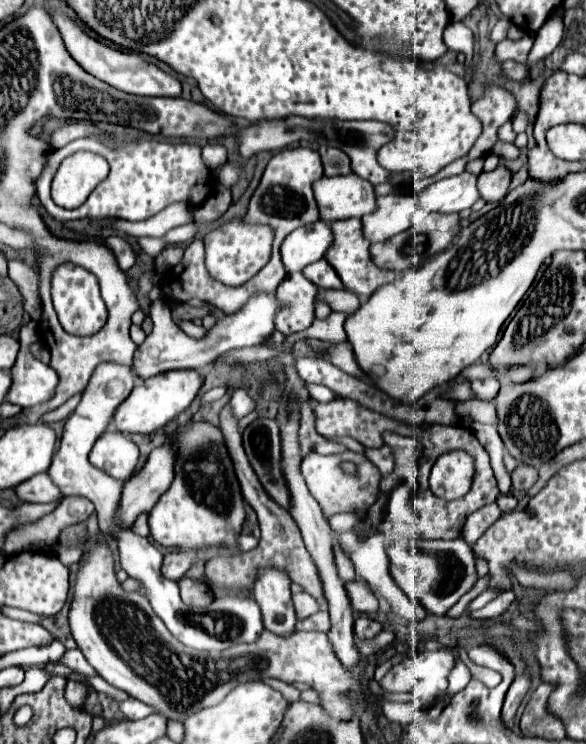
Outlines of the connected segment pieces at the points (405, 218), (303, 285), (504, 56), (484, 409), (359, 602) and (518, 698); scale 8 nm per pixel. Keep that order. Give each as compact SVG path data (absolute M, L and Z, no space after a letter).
M390 194L376 200L376 210L362 218L364 238L372 244L390 240L392 236L410 228L410 218L416 210L416 198L404 194Z
M302 272L288 274L276 290L276 298L282 304L274 320L276 330L284 334L284 328L290 328L290 332L308 328L310 322L314 322L316 292L318 288L310 280L306 280Z
M524 34L522 40L502 40L496 44L496 60L498 62L504 62L504 60L516 60L516 62L526 62L528 58L528 52L532 48L532 42L534 42L534 34Z
M468 400L468 402L454 402L456 414L462 418L470 418L472 422L482 424L496 424L496 408L492 402L480 402L480 400Z
M356 578L352 582L346 582L346 592L356 612L376 612L378 610L378 598L368 588L366 580Z
M528 674L514 678L514 682L510 684L510 688L508 688L508 692L506 692L504 708L502 708L502 720L504 720L506 724L516 716L516 710L518 710L518 706L522 704L522 700L524 700L528 688L530 688L530 676L528 676Z

